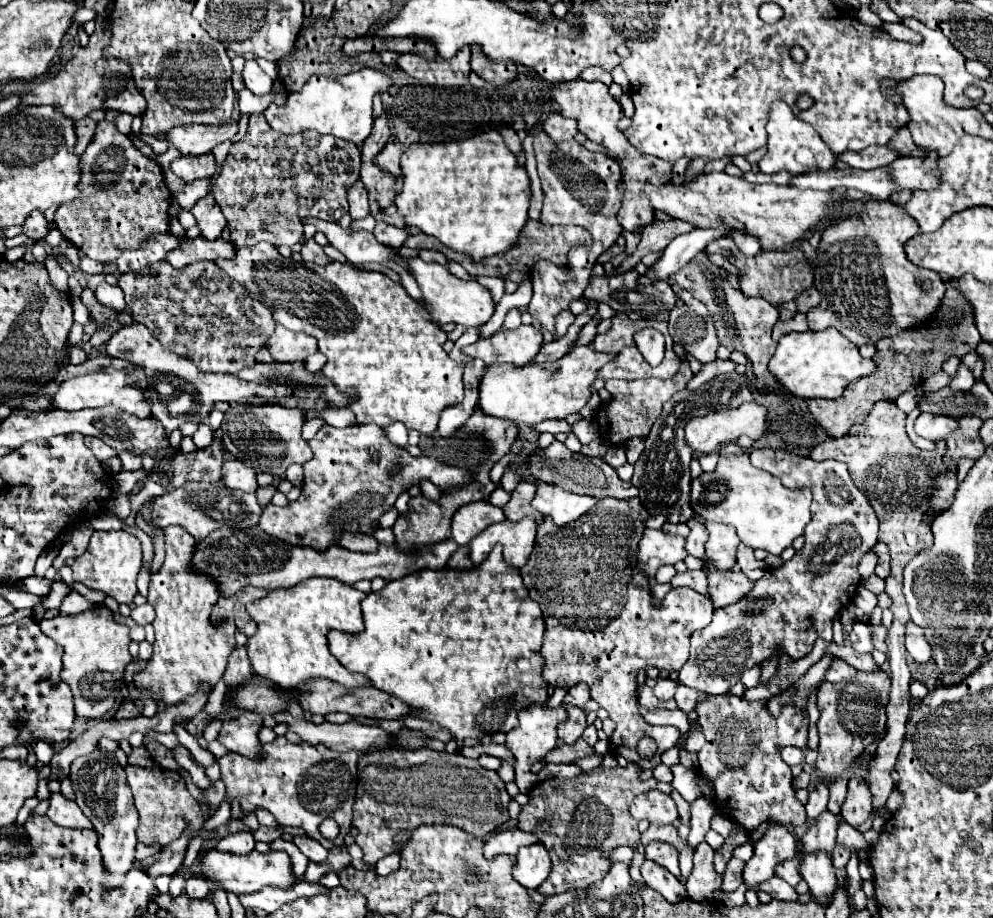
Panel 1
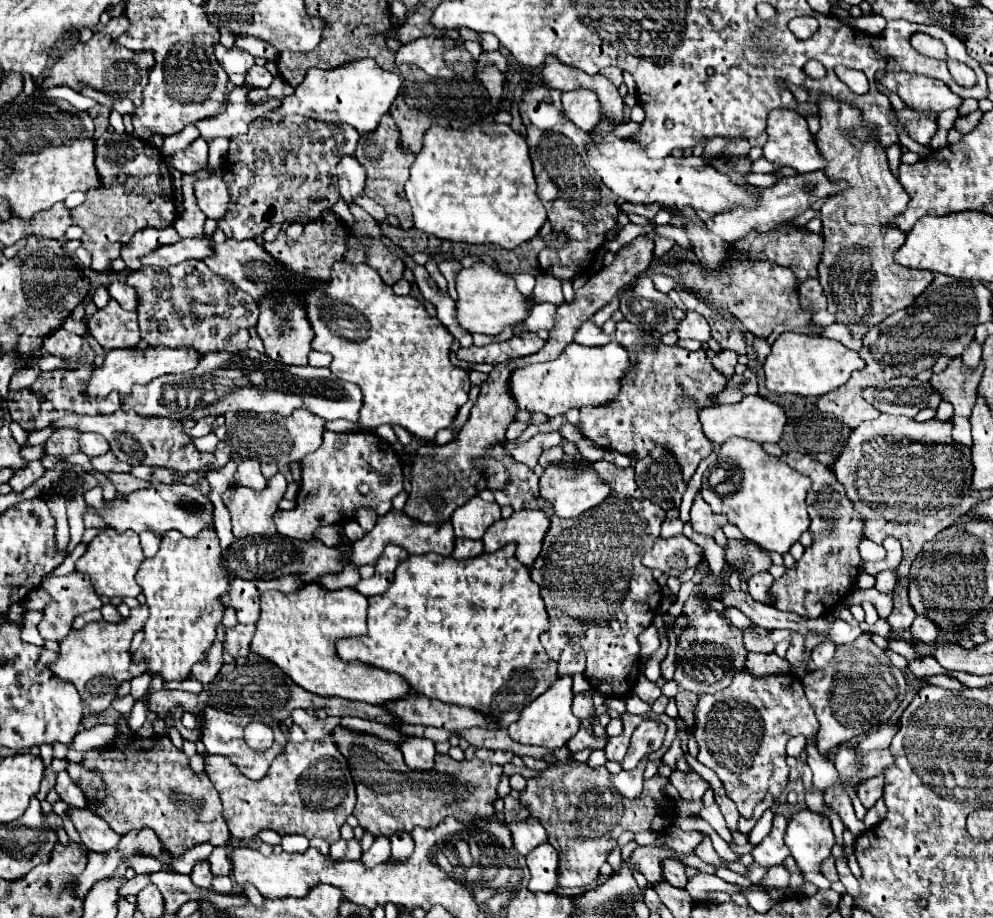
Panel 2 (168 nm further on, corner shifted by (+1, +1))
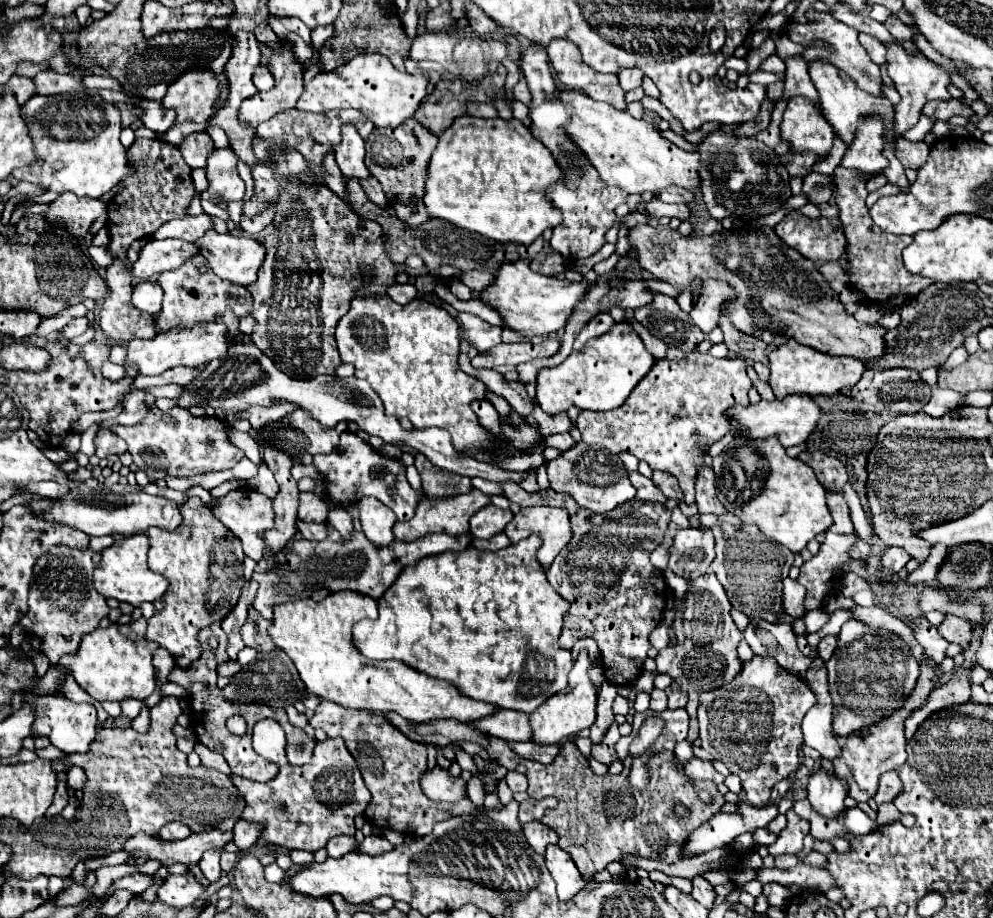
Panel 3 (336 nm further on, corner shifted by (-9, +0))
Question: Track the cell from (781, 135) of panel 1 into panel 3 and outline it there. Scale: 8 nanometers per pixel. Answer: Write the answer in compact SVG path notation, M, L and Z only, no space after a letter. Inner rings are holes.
M790 98L780 124L782 140L790 144L790 152L814 152L820 158L830 154L834 130L820 114L820 108L808 98Z

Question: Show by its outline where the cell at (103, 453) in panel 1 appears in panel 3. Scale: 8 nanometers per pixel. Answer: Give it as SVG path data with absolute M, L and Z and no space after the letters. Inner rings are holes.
M104 428L96 434L94 438L94 446L96 446L96 456L98 458L106 458L110 454L124 454L126 452L126 442L118 436L114 436L114 432L110 428Z

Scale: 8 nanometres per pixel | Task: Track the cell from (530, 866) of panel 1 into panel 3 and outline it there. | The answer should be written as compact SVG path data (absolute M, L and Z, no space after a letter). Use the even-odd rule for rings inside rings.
M552 844L550 848L546 848L544 858L546 858L546 868L550 870L558 886L558 898L562 902L570 900L576 892L580 892L586 886L586 880L582 880L570 854L564 852L558 844Z

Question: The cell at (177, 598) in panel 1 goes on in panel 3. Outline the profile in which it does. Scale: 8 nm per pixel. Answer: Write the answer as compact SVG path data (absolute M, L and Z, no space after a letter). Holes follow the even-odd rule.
M196 496L184 502L180 506L180 512L184 520L176 530L166 532L160 528L150 528L150 532L146 532L150 538L148 568L166 576L166 580L170 582L166 596L154 602L158 610L148 620L146 640L156 642L160 648L166 648L170 654L174 654L176 664L186 670L202 654L198 632L214 622L224 620L226 614L232 610L232 608L206 608L206 590L210 588L210 560L214 560L212 558L214 548L220 542L228 540L230 532L222 528L222 524L214 518L208 506Z

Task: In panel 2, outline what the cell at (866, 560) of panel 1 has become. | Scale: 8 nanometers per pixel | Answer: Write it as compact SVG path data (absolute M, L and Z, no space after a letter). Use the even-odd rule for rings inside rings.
M862 539L860 541L860 555L864 561L878 561L886 557L886 551L882 545L870 541L870 539Z

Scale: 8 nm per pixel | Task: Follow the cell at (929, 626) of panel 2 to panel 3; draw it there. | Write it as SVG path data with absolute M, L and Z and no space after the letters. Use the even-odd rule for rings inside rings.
M946 616L944 622L936 630L942 638L946 638L948 642L960 644L964 650L968 648L968 642L972 638L972 634L970 634L972 624L968 620L958 620L958 616Z

